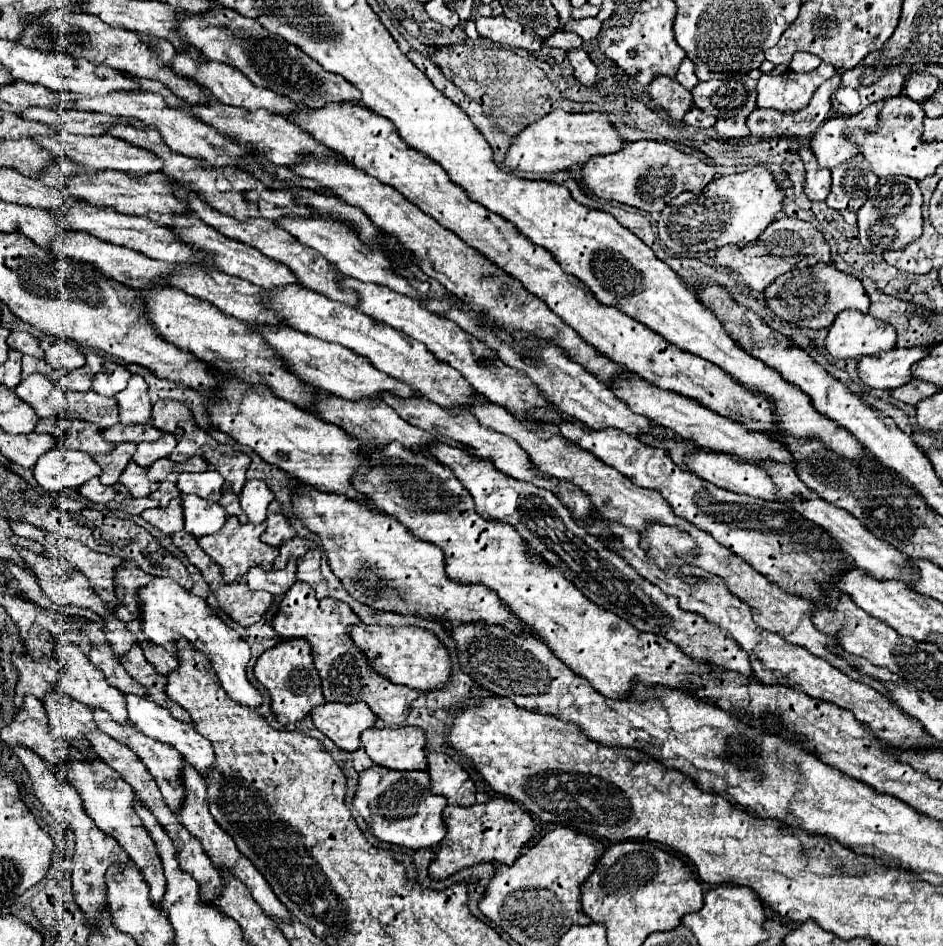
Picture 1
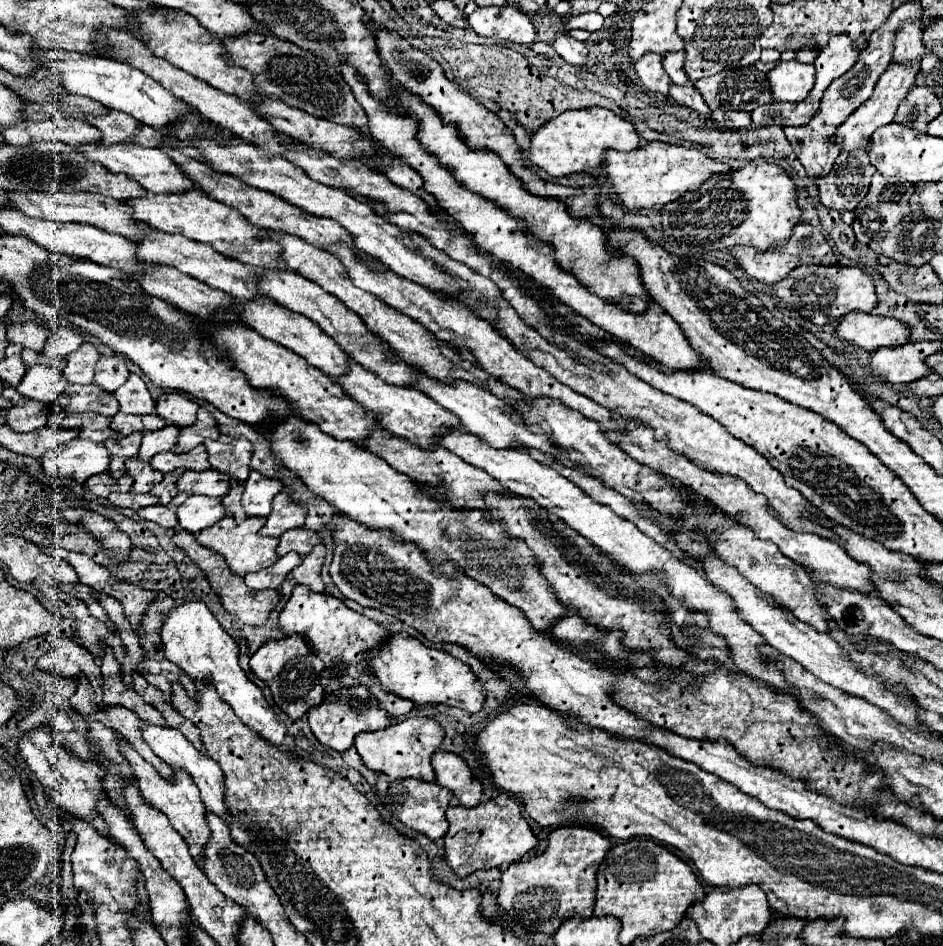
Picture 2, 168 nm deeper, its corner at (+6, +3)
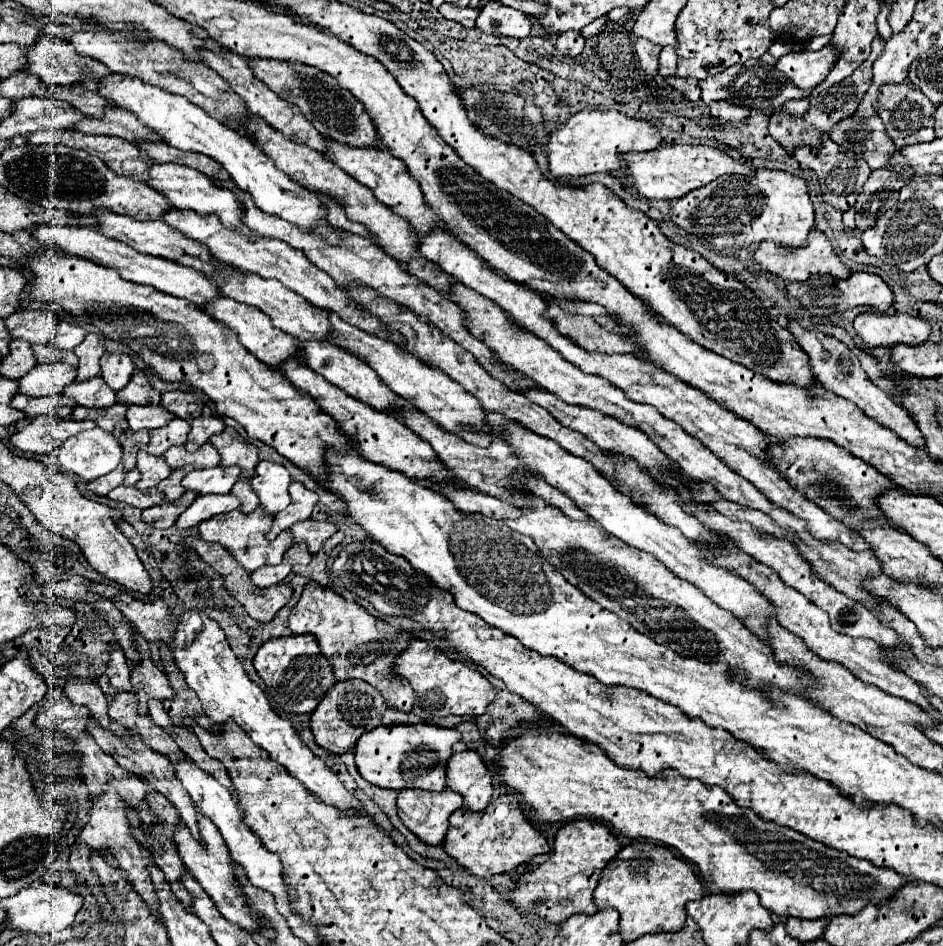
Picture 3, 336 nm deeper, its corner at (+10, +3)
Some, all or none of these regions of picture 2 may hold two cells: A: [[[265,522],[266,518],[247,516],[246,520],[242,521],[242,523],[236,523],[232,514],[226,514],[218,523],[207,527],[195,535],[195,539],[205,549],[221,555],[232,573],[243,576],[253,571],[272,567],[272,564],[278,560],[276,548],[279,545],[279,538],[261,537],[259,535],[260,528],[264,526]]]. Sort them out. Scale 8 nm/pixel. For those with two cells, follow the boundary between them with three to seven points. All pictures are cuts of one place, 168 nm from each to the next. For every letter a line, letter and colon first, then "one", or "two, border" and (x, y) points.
A: one

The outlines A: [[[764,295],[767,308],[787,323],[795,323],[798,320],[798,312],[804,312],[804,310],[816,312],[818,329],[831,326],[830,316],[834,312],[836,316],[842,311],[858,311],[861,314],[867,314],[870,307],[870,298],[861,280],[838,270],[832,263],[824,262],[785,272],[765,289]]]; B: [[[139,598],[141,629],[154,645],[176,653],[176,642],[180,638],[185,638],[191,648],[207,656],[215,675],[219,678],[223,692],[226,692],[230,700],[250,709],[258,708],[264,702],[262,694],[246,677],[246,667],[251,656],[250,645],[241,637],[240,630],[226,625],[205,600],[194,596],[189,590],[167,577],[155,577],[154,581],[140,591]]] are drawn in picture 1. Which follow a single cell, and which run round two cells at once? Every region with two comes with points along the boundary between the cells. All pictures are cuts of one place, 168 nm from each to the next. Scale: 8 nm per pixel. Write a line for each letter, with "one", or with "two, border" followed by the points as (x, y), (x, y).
A: one
B: one

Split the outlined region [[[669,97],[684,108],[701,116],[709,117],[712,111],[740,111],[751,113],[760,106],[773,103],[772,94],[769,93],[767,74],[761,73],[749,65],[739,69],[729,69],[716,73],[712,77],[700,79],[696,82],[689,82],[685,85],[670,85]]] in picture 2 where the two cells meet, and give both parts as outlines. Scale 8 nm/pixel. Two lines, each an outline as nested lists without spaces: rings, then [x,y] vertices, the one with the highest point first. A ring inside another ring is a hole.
[[[754,65],[721,71],[712,77],[693,82],[693,86],[704,98],[705,105],[708,105],[711,112],[720,110],[751,113],[760,106],[773,103],[772,94],[769,93],[767,74],[758,71]]]
[[[693,82],[685,85],[670,85],[669,97],[677,104],[683,105],[684,108],[691,109],[692,112],[701,116],[709,117],[711,109],[705,105],[704,98],[700,96],[697,89],[694,88]]]

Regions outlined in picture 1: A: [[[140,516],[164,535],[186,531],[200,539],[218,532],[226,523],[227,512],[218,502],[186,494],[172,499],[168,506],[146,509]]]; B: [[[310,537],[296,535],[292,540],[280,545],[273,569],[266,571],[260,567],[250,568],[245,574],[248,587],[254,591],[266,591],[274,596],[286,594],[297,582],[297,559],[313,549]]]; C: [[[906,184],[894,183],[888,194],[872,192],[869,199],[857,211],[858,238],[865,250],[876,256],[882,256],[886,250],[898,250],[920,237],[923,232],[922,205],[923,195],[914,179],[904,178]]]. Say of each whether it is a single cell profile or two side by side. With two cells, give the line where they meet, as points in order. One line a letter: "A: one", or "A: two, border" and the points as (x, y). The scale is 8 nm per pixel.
A: two, border (181, 497), (183, 514), (184, 530)
B: two, border (297, 558), (292, 556), (283, 567), (273, 569)
C: one

